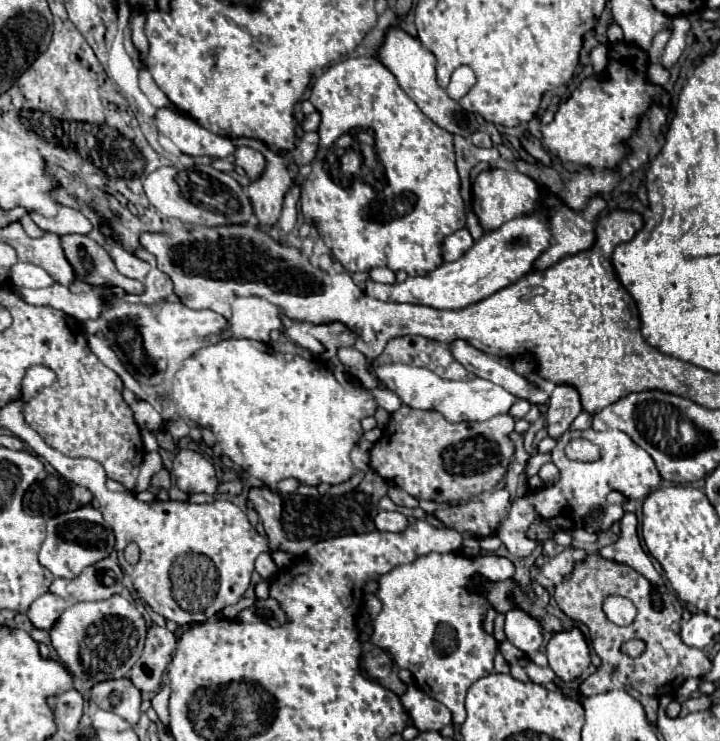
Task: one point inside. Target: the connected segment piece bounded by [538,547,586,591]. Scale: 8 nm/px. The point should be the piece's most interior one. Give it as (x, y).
(559, 566)

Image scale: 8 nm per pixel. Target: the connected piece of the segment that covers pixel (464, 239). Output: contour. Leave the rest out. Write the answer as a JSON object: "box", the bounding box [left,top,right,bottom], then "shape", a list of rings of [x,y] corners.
{"box":[444,229,474,261],"shape":[[[460,229],[460,231],[452,233],[452,235],[444,241],[444,259],[446,259],[446,261],[460,259],[472,245],[474,245],[474,239],[472,239],[472,235],[468,233],[468,229]]]}

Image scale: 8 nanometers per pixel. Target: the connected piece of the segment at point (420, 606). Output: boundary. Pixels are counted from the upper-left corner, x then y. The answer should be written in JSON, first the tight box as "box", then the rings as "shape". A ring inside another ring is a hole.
{"box":[370,553,514,725],"shape":[[[426,553],[412,563],[394,567],[378,579],[378,599],[382,603],[382,611],[374,621],[370,643],[378,649],[388,651],[400,669],[410,671],[420,689],[426,691],[426,695],[430,695],[432,699],[438,699],[438,703],[442,703],[452,713],[454,725],[460,725],[466,719],[462,701],[468,687],[482,675],[492,673],[494,658],[498,652],[499,643],[482,629],[482,619],[488,609],[484,595],[468,593],[468,585],[476,573],[480,573],[488,581],[506,581],[514,575],[514,567],[508,559],[494,555],[464,557],[462,553]]]}

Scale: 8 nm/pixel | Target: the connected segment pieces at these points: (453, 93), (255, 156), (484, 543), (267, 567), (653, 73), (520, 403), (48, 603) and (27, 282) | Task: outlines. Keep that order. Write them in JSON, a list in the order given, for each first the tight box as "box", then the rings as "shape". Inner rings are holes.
[{"box":[446,73,472,101],"shape":[[[454,73],[454,75],[450,77],[450,83],[448,83],[448,87],[446,87],[446,93],[448,93],[454,101],[458,101],[458,99],[472,87],[472,83],[466,83],[466,77],[470,77],[470,75]]]},{"box":[234,147,266,177],"shape":[[[236,147],[234,151],[236,165],[240,165],[248,177],[256,177],[266,167],[266,157],[262,151],[256,151],[252,147]]]},{"box":[478,535,502,553],"shape":[[[492,535],[492,537],[484,537],[484,539],[478,539],[478,545],[480,545],[480,549],[482,549],[484,553],[494,553],[494,551],[498,551],[498,549],[502,547],[502,543],[500,543],[500,539],[498,539],[496,535]]]},{"box":[254,553,278,580],"shape":[[[262,553],[262,555],[256,559],[256,563],[254,563],[254,571],[256,571],[262,579],[267,580],[277,573],[278,567],[274,561],[270,559],[268,553]]]},{"box":[646,63,668,87],"shape":[[[660,63],[650,65],[646,77],[648,77],[648,83],[654,83],[654,87],[662,87],[668,83],[668,71]]]},{"box":[508,399,530,419],"shape":[[[516,399],[508,413],[510,413],[514,419],[522,419],[528,411],[530,411],[530,403],[528,403],[528,401],[524,401],[524,399]]]},{"box":[26,593,66,631],"shape":[[[44,593],[42,597],[38,597],[30,605],[26,617],[30,619],[30,623],[36,629],[50,631],[54,627],[54,623],[58,623],[58,619],[60,619],[60,615],[62,615],[64,609],[66,609],[66,603],[60,597],[52,595],[52,593]]]},{"box":[12,263,54,289],"shape":[[[14,263],[12,271],[12,283],[16,287],[30,287],[30,289],[40,289],[40,287],[50,287],[54,279],[44,271],[38,269],[36,265],[18,265]]]}]

